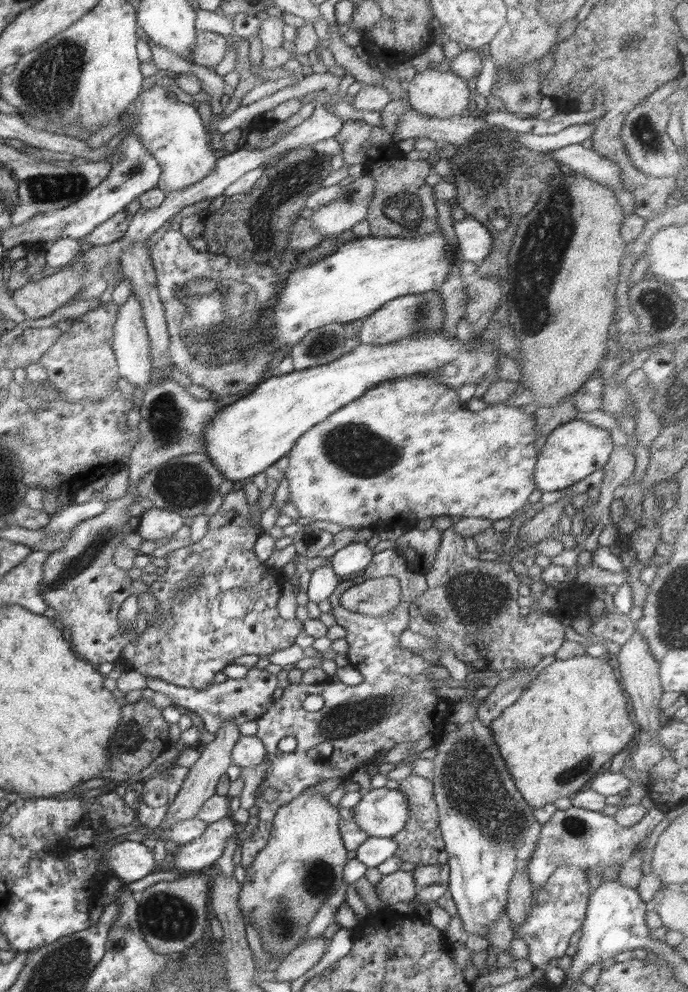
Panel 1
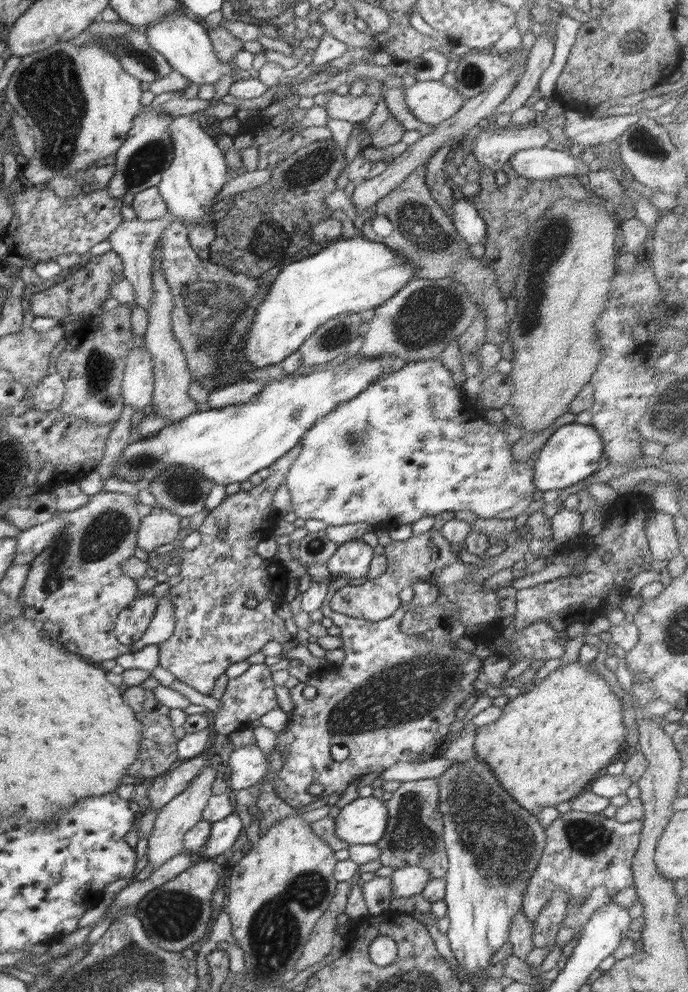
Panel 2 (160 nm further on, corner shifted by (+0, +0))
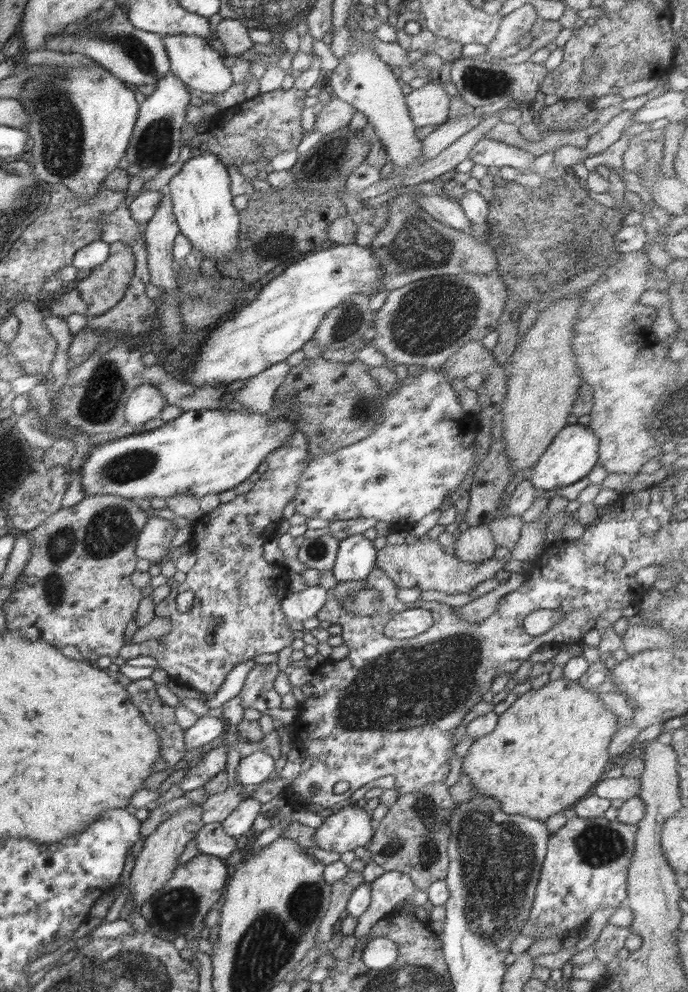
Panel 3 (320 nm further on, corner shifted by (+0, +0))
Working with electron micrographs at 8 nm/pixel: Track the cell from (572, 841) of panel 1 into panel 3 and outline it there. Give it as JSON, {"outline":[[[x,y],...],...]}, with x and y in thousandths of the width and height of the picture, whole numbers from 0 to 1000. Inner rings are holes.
{"outline":[[[866,825],[826,826],[795,849],[769,926],[757,942],[776,948],[811,944],[820,946],[837,932],[850,933],[868,917],[908,911],[911,883],[923,856],[926,832]]]}

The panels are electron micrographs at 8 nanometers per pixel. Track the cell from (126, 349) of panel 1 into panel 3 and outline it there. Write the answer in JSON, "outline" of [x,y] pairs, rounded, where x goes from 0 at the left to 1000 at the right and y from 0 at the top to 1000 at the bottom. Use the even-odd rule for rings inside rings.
{"outline":[[[205,387],[193,393],[180,409],[183,426],[206,431],[218,423],[230,422],[243,409],[240,399],[219,387]]]}

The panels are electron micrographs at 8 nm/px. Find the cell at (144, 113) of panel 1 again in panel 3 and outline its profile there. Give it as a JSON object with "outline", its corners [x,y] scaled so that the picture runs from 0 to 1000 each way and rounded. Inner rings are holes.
{"outline":[[[308,154],[276,157],[263,171],[241,188],[240,197],[250,202],[250,212],[260,234],[276,243],[281,252],[314,265],[331,263],[346,256],[350,218],[337,204],[330,168]]]}

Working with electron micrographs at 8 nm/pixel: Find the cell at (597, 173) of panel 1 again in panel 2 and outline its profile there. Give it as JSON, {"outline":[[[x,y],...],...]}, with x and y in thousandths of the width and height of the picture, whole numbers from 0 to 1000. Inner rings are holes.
{"outline":[[[795,149],[754,151],[738,163],[753,176],[776,182],[826,177],[847,179],[862,170],[847,159]]]}

